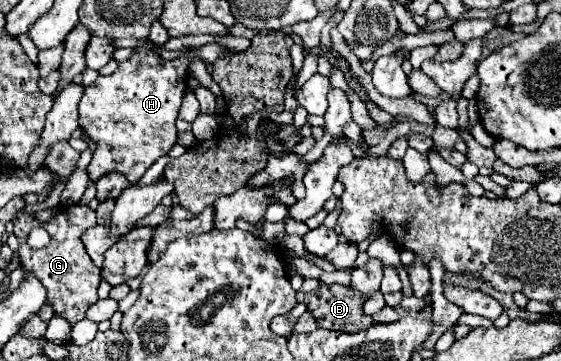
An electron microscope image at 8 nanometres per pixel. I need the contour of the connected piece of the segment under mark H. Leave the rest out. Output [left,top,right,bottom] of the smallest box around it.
[79,43,231,183]

